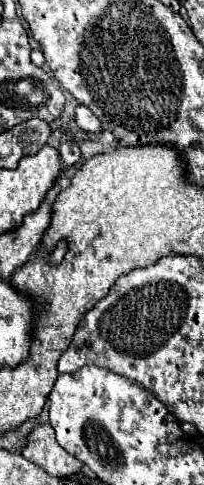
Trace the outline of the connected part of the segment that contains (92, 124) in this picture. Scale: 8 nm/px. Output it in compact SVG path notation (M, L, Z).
M77 106L75 108L75 122L85 132L91 132L91 134L99 134L101 132L99 118L87 106Z

